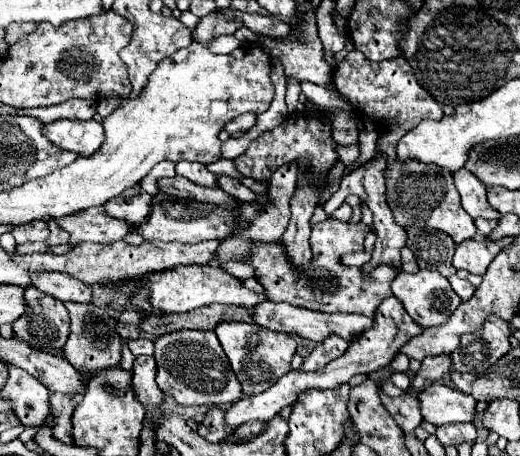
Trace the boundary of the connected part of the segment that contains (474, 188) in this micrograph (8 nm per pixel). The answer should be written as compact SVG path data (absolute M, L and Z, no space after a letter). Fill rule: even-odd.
M459 169L453 173L457 191L461 195L463 209L473 217L485 217L485 219L499 219L501 215L487 203L487 187L467 169Z

